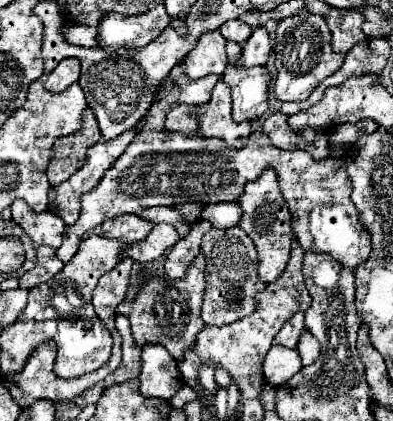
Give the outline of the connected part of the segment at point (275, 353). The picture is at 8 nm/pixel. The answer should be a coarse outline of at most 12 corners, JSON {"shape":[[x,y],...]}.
{"shape":[[273,345],[263,361],[265,381],[279,387],[301,371],[297,349]]}

